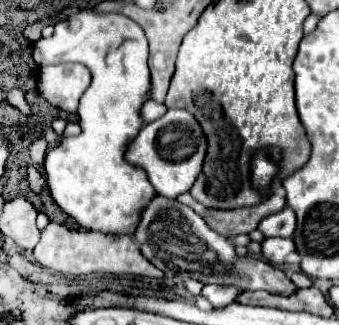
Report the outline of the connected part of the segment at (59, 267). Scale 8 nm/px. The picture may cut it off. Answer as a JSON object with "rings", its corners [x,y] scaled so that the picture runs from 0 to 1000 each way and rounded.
{"rings":[[[147,683],[136,708],[124,708],[124,732],[100,763],[100,800],[142,825],[147,837],[183,849],[254,849],[254,843],[389,843],[389,849],[437,849],[437,855],[484,855],[484,843],[454,825],[407,769],[395,738],[378,720],[313,726],[301,714],[260,708],[206,708],[183,689]]]}

